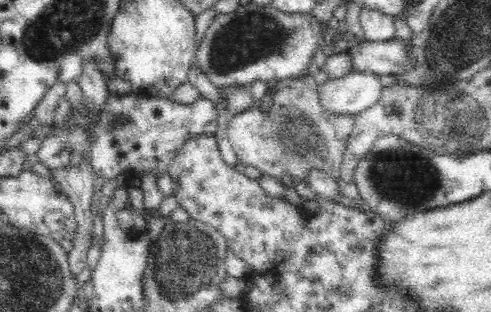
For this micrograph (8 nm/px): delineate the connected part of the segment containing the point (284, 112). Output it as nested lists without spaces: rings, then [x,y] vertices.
[[[312,75],[284,79],[276,85],[273,107],[268,113],[262,112],[257,105],[235,113],[228,121],[226,129],[228,141],[230,141],[238,161],[243,165],[256,167],[262,175],[272,178],[281,179],[282,176],[287,175],[285,171],[292,169],[294,173],[288,174],[290,177],[306,179],[308,173],[300,171],[300,165],[294,161],[294,157],[292,157],[292,161],[290,161],[290,157],[284,157],[284,147],[280,141],[280,133],[286,133],[286,129],[290,129],[290,123],[296,123],[298,119],[302,119],[302,121],[310,119],[310,125],[316,127],[314,133],[324,133],[324,137],[326,137],[326,133],[330,133],[330,135],[340,133],[340,153],[345,153],[348,138],[355,125],[354,118],[352,115],[334,115],[321,109],[315,94],[317,85]]]

